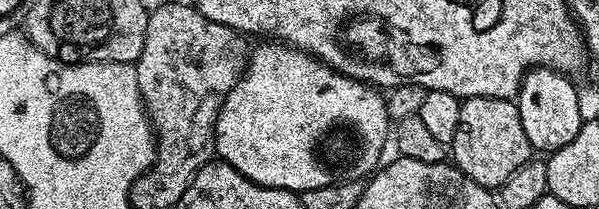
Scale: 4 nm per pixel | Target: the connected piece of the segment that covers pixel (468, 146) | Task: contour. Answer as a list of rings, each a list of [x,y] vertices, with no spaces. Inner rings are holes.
[[[469,96],[460,105],[458,134],[450,145],[450,160],[478,186],[489,190],[500,185],[527,160],[533,159],[534,149],[526,130],[522,130],[520,105],[515,99],[503,100],[489,96]]]

